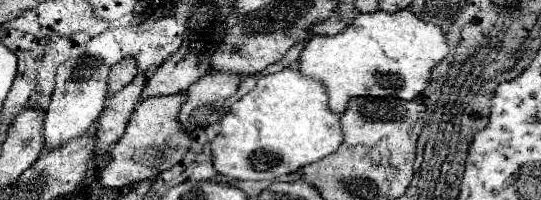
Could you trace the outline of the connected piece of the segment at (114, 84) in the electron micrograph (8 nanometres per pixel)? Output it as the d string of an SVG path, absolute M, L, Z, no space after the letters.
M132 57L116 63L108 73L108 95L116 95L118 91L122 91L128 83L132 83L136 73L138 73L138 69L136 69L136 61Z

